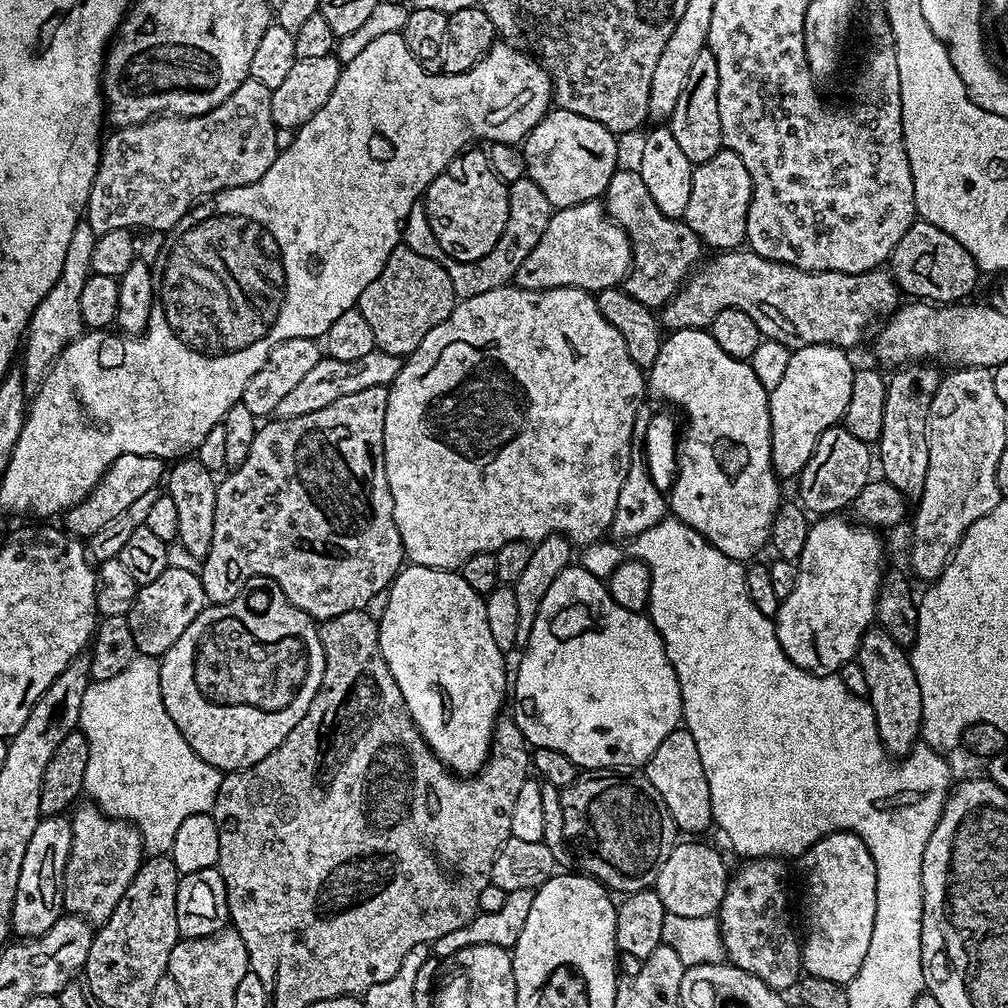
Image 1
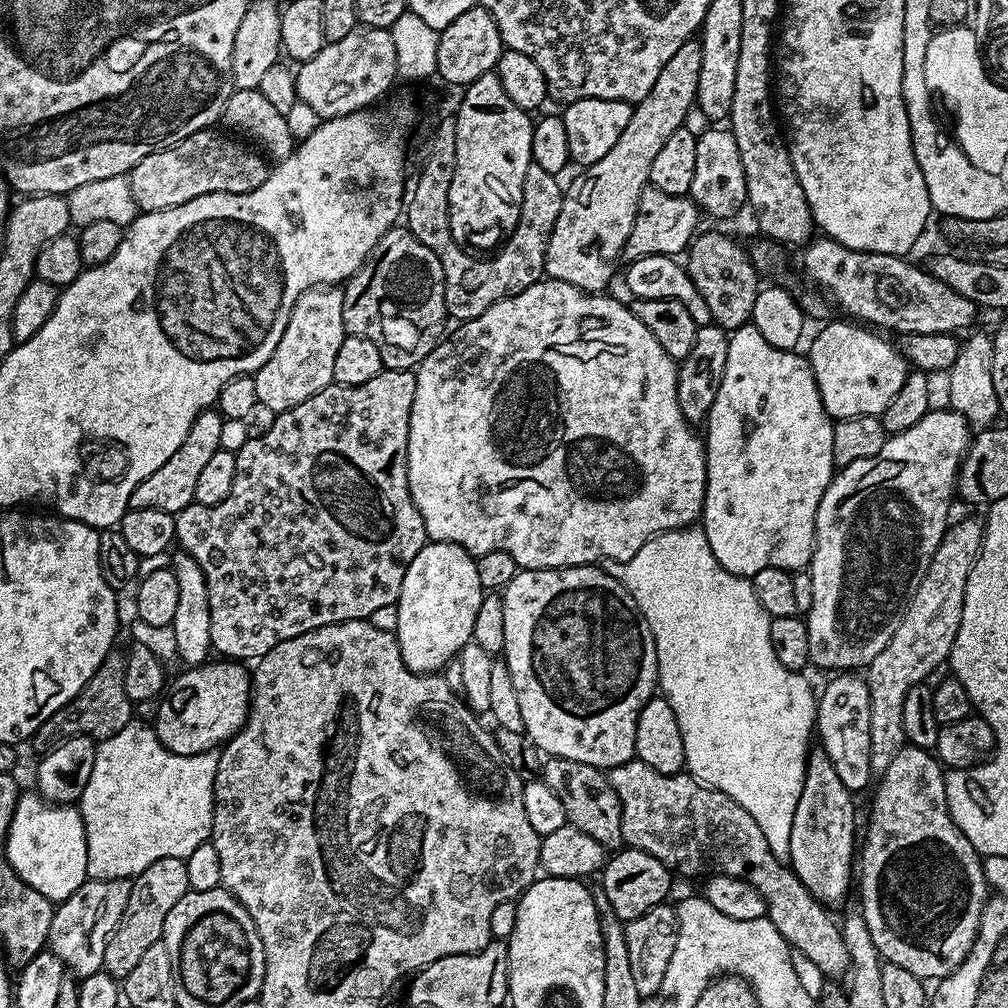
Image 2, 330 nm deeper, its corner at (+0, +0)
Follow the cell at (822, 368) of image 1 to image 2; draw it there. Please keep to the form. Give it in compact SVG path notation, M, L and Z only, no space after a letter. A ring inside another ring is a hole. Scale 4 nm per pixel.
M847 319L834 320L821 327L825 328L813 338L812 349L807 349L806 352L808 365L812 368L814 378L818 382L818 394L822 400L822 406L833 421L859 416L880 417L886 410L886 406L894 402L894 394L898 394L898 390L902 388L902 382L908 377L910 365L891 339L883 340L880 337L883 335L856 322L849 322Z

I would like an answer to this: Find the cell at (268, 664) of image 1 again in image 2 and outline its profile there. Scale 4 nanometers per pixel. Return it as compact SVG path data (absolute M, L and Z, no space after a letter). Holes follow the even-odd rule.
M216 658L211 662L185 667L176 681L167 685L160 709L156 712L154 727L162 746L179 756L193 756L219 749L235 736L236 731L248 721L248 709L252 703L252 677L243 663L227 658Z

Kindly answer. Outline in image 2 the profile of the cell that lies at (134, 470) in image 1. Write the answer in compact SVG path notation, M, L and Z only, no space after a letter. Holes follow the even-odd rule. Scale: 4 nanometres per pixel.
M205 410L196 417L196 420L190 426L190 434L186 434L186 442L150 474L130 494L129 508L157 508L163 512L173 514L181 512L187 504L194 501L194 485L197 484L201 471L206 467L210 457L221 451L222 426L225 419L216 410Z

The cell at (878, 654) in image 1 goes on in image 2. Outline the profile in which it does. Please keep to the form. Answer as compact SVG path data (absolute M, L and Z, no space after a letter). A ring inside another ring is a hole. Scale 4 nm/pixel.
M906 746L902 750L898 750L894 762L890 762L890 766L879 777L880 785L878 785L879 780L875 785L875 788L877 787L876 798L872 802L868 834L865 838L863 835L862 849L858 854L858 888L860 884L861 908L859 911L866 922L866 930L870 930L870 938L874 938L874 946L887 963L902 966L902 970L910 970L910 974L914 974L925 982L939 982L954 970L958 970L958 966L962 966L962 962L974 946L976 936L980 933L982 910L990 899L990 889L984 877L982 857L976 851L976 847L966 838L966 834L962 834L962 830L954 822L948 809L945 775L945 769L929 749Z

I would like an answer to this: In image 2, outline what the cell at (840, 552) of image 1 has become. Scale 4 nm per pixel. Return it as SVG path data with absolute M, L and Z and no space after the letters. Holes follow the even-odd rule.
M929 410L922 418L922 422L914 422L914 426L910 426L910 430L902 430L889 435L882 450L878 450L878 454L874 454L874 458L858 458L858 462L850 462L850 466L839 469L833 475L826 494L822 494L822 502L818 502L816 541L812 547L810 565L814 582L814 602L810 602L810 610L806 613L808 633L810 634L810 661L813 665L817 664L820 668L836 668L832 670L867 669L868 663L874 658L878 658L878 654L882 654L886 642L890 642L890 638L894 638L894 630L898 630L904 612L908 609L909 602L912 601L913 594L916 593L922 578L928 572L930 558L934 558L934 550L938 550L944 532L950 523L948 511L952 508L952 500L954 501L956 475L961 461L964 460L964 452L970 443L970 425L963 416L951 410L936 411Z

